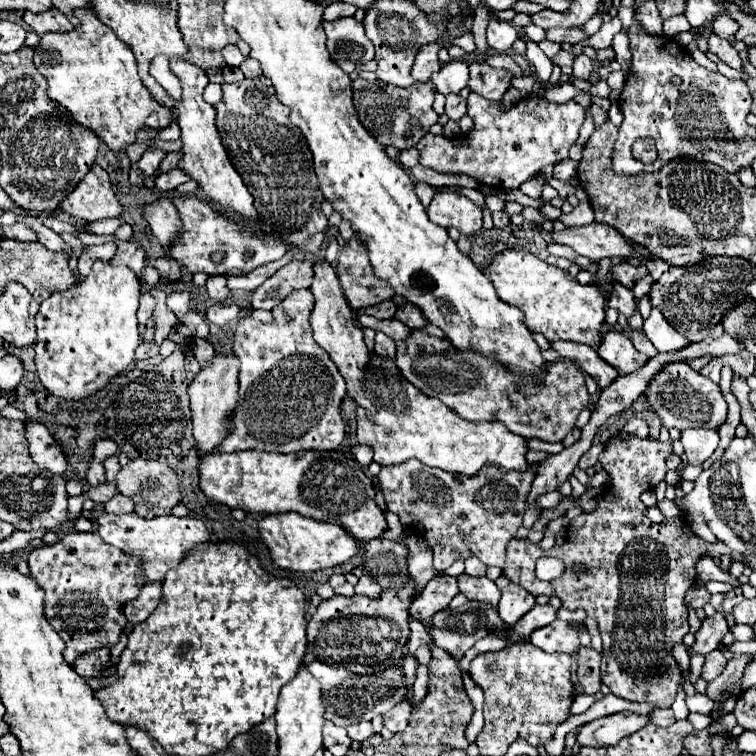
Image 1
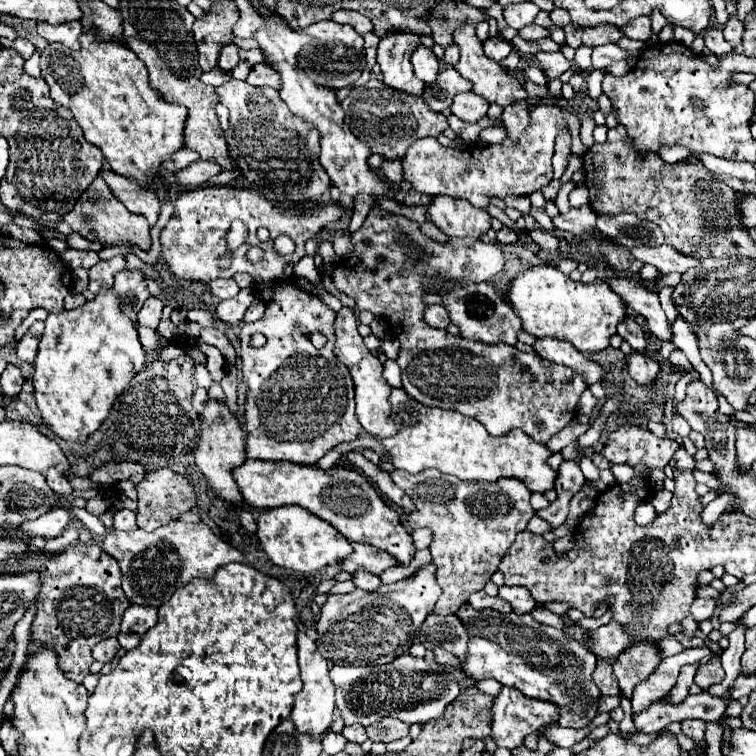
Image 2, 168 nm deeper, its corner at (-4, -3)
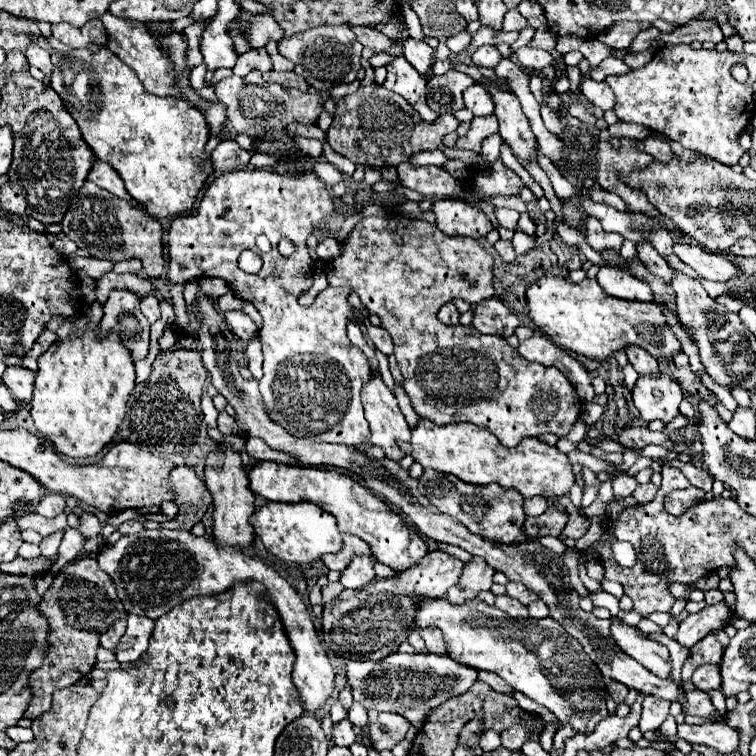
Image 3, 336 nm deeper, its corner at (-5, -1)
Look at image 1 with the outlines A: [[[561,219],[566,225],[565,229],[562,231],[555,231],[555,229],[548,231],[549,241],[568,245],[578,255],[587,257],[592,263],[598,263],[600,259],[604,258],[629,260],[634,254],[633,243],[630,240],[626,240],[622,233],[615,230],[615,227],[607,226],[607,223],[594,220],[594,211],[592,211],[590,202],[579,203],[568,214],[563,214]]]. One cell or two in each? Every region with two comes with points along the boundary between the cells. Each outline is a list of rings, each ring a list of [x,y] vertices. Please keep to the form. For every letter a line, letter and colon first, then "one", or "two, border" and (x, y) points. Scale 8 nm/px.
A: two, border (593, 219), (587, 224), (566, 226)

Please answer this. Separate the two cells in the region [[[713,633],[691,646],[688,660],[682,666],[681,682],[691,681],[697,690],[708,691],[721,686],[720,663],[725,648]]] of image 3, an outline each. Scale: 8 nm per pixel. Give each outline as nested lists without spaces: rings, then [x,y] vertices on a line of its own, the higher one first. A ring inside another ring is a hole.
[[[708,633],[708,636],[703,640],[699,640],[696,645],[691,646],[688,660],[686,660],[681,669],[681,682],[691,681],[694,670],[700,668],[700,666],[720,665],[725,648],[714,635],[713,633]]]
[[[704,665],[694,670],[691,682],[697,690],[708,691],[721,686],[721,670],[719,665]]]

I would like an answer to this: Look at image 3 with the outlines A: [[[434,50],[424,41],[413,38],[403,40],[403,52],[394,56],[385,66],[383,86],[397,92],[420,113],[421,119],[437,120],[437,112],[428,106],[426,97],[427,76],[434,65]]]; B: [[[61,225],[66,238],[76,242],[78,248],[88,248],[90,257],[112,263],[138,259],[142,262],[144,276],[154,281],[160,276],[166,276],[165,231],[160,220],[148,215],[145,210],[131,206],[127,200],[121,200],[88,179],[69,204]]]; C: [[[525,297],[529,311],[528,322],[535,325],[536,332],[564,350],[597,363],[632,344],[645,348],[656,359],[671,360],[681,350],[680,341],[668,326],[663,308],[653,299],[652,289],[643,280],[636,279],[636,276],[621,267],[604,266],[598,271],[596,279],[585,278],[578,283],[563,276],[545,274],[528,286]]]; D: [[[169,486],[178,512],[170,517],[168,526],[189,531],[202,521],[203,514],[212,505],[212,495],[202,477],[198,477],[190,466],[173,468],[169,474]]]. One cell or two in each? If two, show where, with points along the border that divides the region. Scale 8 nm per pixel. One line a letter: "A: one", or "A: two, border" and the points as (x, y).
A: two, border (401, 52), (404, 58), (426, 77)
B: one
C: two, border (596, 278), (597, 283), (607, 293), (615, 297), (654, 301)
D: one

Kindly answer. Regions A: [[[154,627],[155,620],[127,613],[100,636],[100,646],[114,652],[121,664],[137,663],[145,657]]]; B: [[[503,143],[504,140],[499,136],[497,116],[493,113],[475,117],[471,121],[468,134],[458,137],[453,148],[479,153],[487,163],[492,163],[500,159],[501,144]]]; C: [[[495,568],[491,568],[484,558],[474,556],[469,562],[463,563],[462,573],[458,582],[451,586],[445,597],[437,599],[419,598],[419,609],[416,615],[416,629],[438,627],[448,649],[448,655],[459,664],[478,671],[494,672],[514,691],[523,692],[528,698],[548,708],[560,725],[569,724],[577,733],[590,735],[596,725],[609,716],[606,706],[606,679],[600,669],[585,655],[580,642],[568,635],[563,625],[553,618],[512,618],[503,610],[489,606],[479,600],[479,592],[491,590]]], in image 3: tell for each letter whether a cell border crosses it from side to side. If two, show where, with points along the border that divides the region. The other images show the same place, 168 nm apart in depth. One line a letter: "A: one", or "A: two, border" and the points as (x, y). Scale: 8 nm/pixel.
A: two, border (126, 618), (125, 630), (116, 644), (115, 653)
B: two, border (498, 135), (495, 133), (488, 135), (481, 142), (479, 152)
C: two, border (445, 596), (454, 604), (476, 597)

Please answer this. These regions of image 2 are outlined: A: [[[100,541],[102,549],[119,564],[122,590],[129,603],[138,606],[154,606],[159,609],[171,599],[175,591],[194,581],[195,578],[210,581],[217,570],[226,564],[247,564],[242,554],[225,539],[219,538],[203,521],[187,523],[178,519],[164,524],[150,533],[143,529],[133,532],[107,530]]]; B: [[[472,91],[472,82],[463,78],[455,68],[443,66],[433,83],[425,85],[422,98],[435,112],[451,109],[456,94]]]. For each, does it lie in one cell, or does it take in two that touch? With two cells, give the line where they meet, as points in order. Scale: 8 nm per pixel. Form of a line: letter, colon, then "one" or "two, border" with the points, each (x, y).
A: one
B: one

